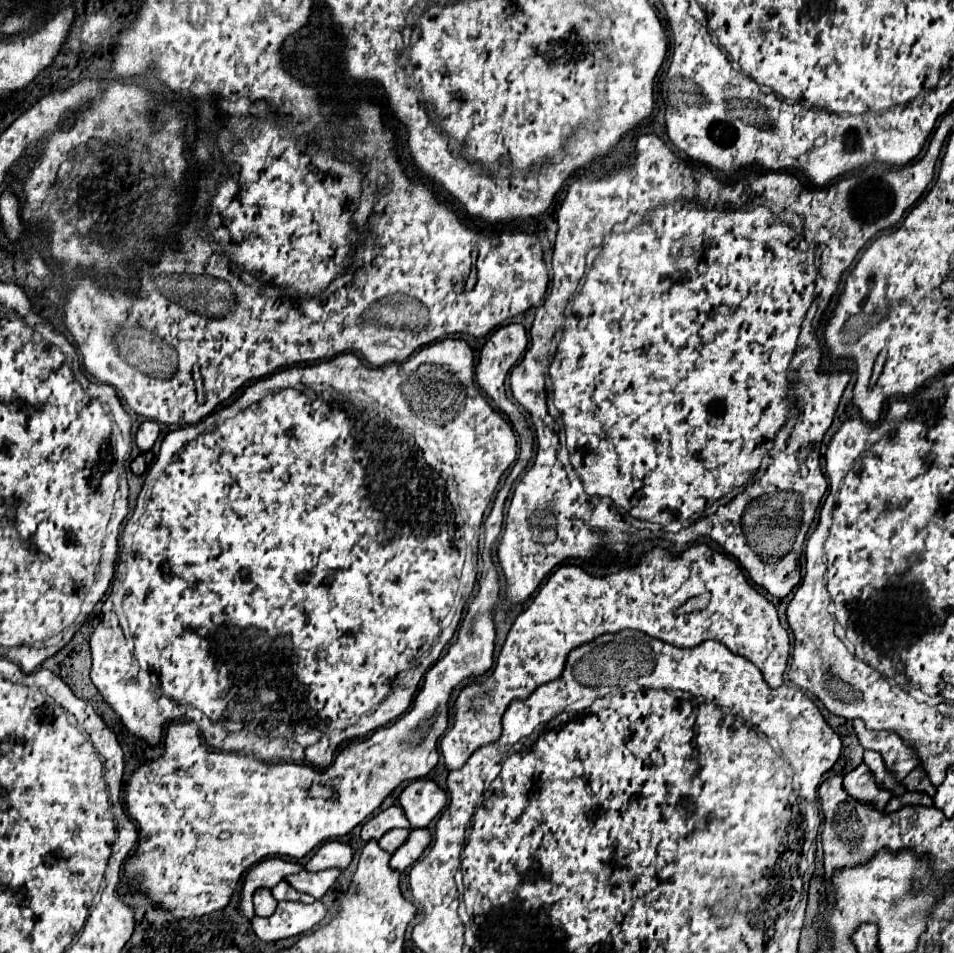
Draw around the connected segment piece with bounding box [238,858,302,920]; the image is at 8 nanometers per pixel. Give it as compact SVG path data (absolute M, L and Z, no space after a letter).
M272 858L272 860L264 860L258 862L256 866L250 868L250 872L244 878L242 884L242 892L240 892L240 902L238 902L238 912L252 920L254 918L254 908L252 908L252 894L258 888L274 888L284 876L298 872L302 866L300 864L292 864L292 862L284 862L280 858Z

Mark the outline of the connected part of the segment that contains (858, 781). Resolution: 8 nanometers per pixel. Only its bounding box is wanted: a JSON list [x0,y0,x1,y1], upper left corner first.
[842,764,890,810]

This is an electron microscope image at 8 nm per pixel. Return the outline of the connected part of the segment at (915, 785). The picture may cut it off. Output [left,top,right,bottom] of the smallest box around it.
[902,768,936,796]

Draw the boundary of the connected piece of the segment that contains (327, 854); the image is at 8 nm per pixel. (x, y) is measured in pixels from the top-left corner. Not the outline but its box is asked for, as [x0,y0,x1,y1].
[306,842,354,872]

